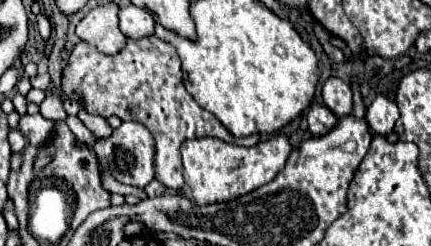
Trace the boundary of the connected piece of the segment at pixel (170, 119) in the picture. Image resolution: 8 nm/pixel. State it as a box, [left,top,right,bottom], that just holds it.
[61,37,261,189]

